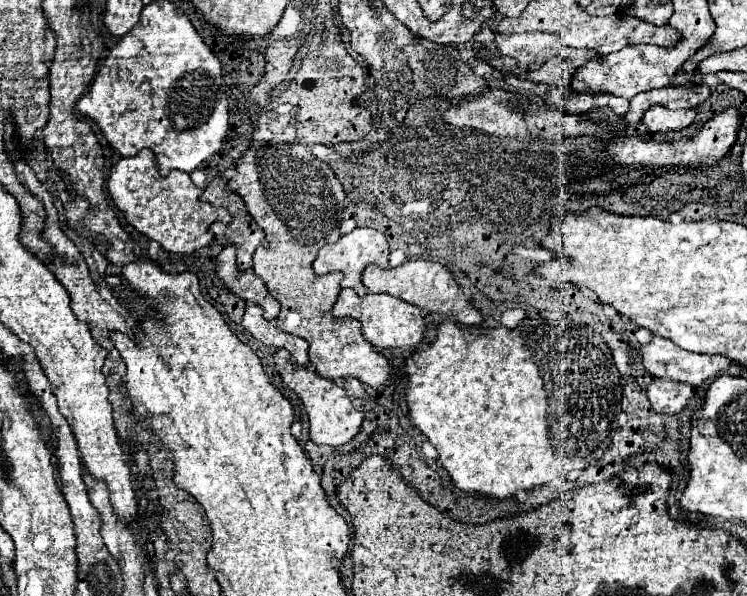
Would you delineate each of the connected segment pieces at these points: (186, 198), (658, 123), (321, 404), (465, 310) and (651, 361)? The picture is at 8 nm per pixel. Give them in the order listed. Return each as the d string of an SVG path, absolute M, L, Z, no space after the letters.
M142 149L134 157L124 157L112 167L108 179L108 193L114 205L124 213L126 221L138 233L146 235L148 239L154 239L166 251L172 253L194 253L206 247L214 239L208 227L214 221L232 221L226 209L200 201L202 189L198 189L190 181L188 173L174 171L168 177L162 177L156 167L156 157L150 149Z
M654 105L642 115L642 123L652 133L668 133L668 131L688 127L694 121L694 117L696 117L696 109L676 109L676 111L672 111L672 109L666 109L662 105Z
M278 349L274 353L274 365L276 365L276 371L280 373L282 381L292 391L296 391L298 397L302 399L302 403L304 403L304 407L308 411L308 417L310 417L310 439L316 445L334 445L334 447L336 445L344 445L360 431L364 413L354 409L354 405L352 405L350 397L346 395L344 387L336 385L330 379L320 377L316 371L300 367L298 363L292 361L292 357L288 355L286 349Z
M416 259L416 261L406 261L394 269L380 269L376 265L368 265L362 273L362 281L364 281L368 293L388 293L406 303L414 303L422 309L428 309L432 313L450 315L464 325L480 325L482 323L482 315L472 311L472 305L466 299L466 295L462 293L462 289L458 287L452 271L436 261Z
M654 335L654 339L648 345L642 345L642 357L644 357L644 369L652 375L652 377L660 377L660 379L670 379L670 381L680 381L680 383L688 383L692 387L702 387L710 381L714 381L718 375L726 373L730 367L730 359L724 355L704 355L704 353L690 353L678 345L674 345L668 339L662 339L658 335Z

